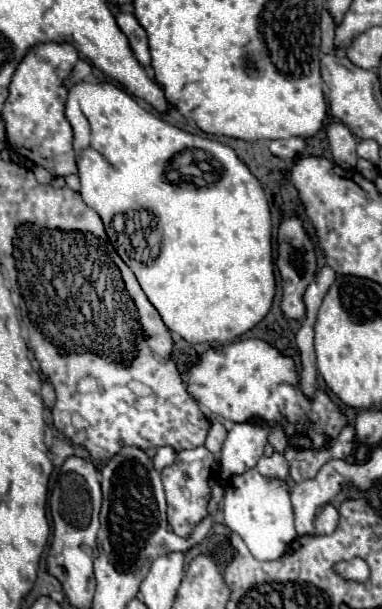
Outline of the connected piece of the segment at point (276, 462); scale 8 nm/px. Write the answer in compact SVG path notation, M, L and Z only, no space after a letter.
M273 453L271 457L261 457L257 463L257 471L263 473L265 477L279 477L279 479L287 479L289 473L289 465L283 457L283 453Z

